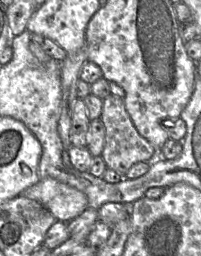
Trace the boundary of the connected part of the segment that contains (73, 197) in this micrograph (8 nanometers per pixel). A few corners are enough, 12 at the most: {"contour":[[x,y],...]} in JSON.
{"contour":[[53,178],[21,195],[68,223],[88,208],[86,195]]}

